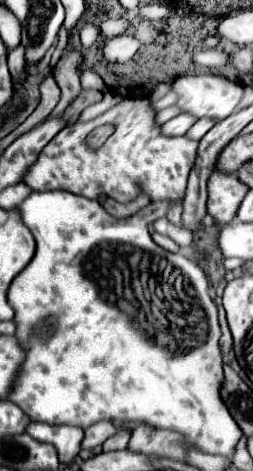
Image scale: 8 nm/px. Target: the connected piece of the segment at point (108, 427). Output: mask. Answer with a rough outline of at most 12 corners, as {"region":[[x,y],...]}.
{"region":[[99,421],[85,429],[83,449],[103,445],[117,433],[111,421]]}

